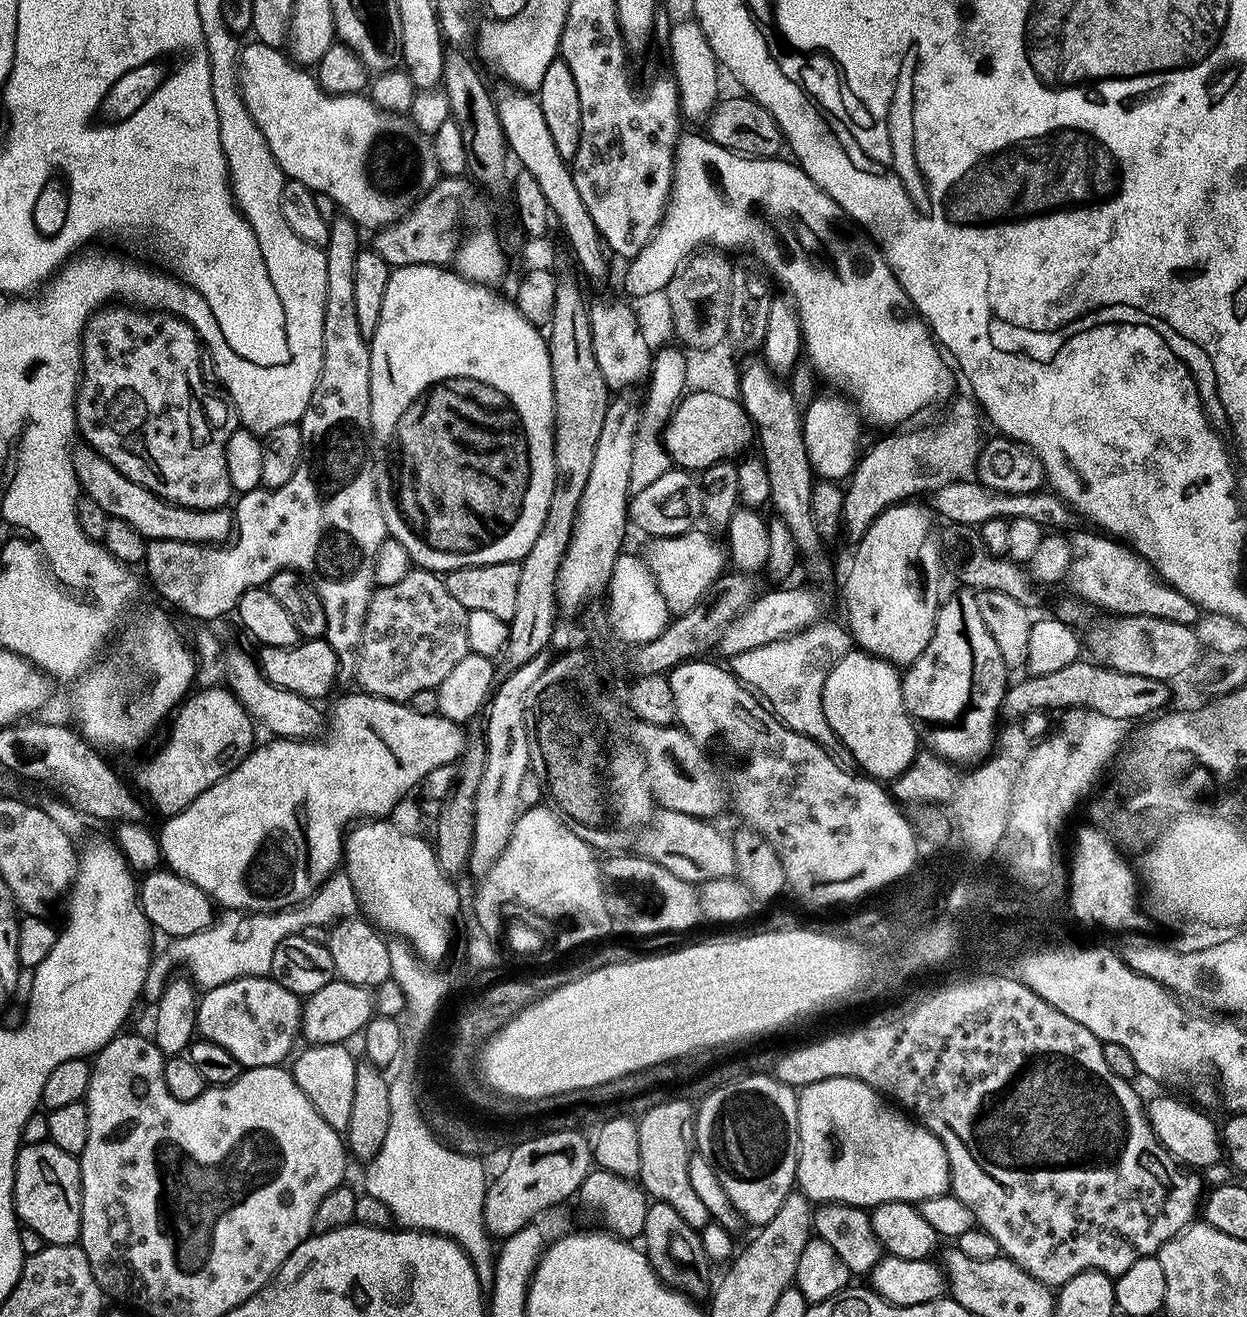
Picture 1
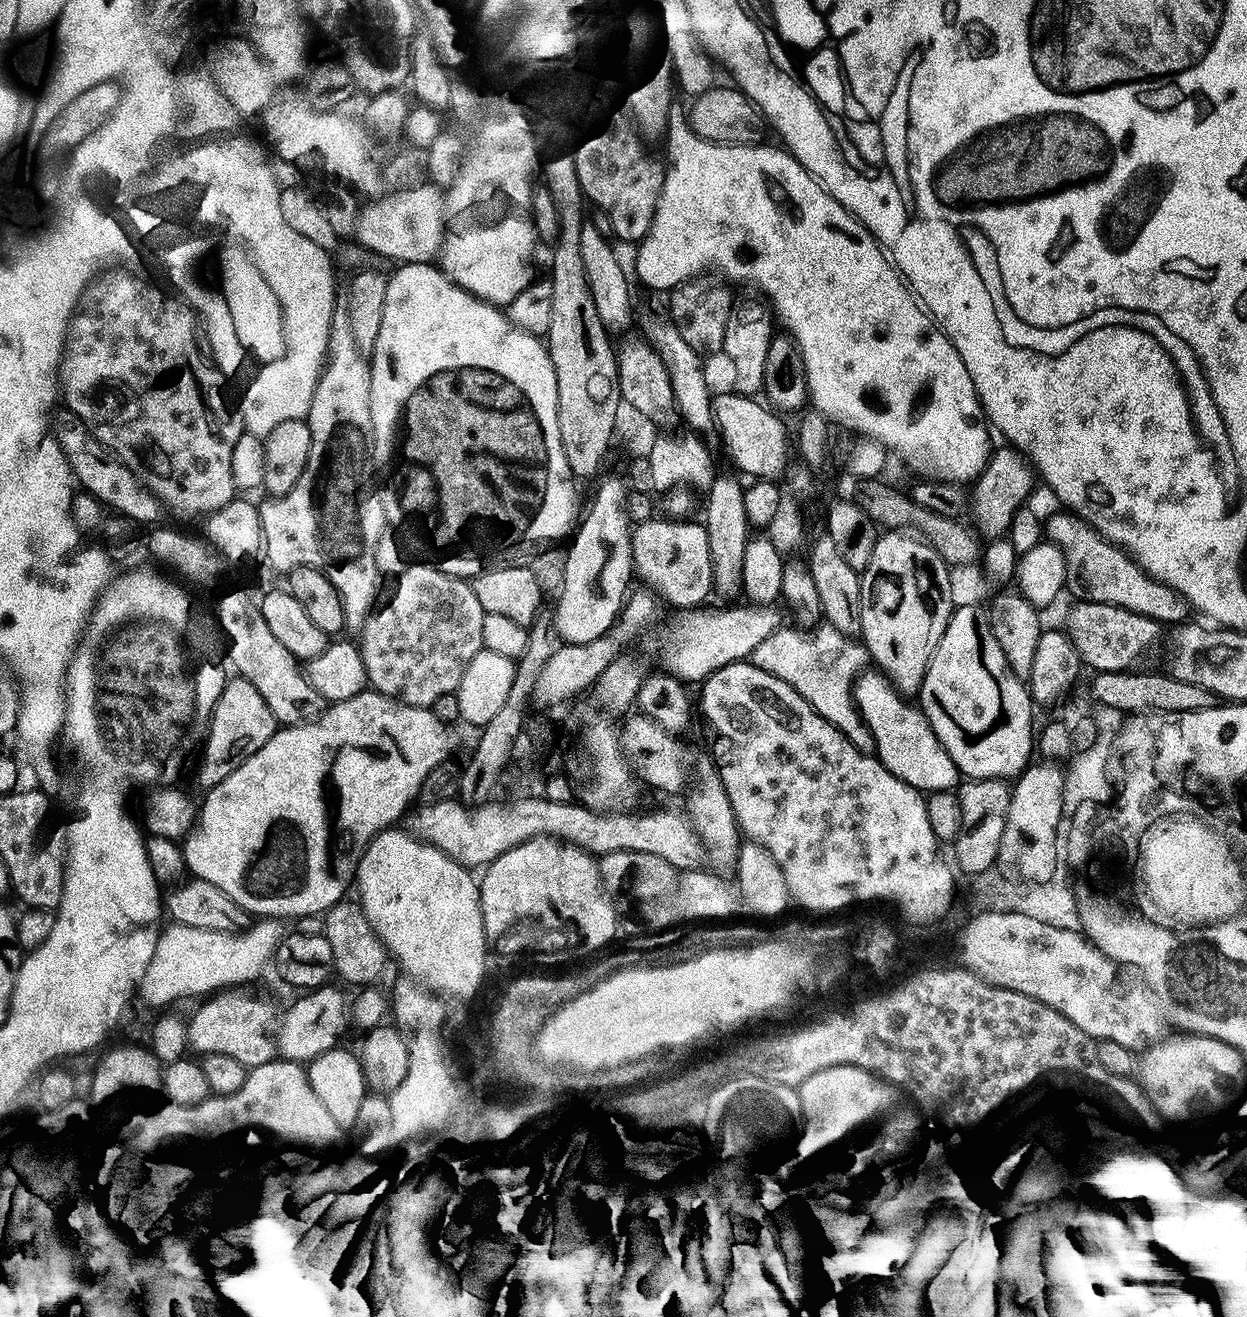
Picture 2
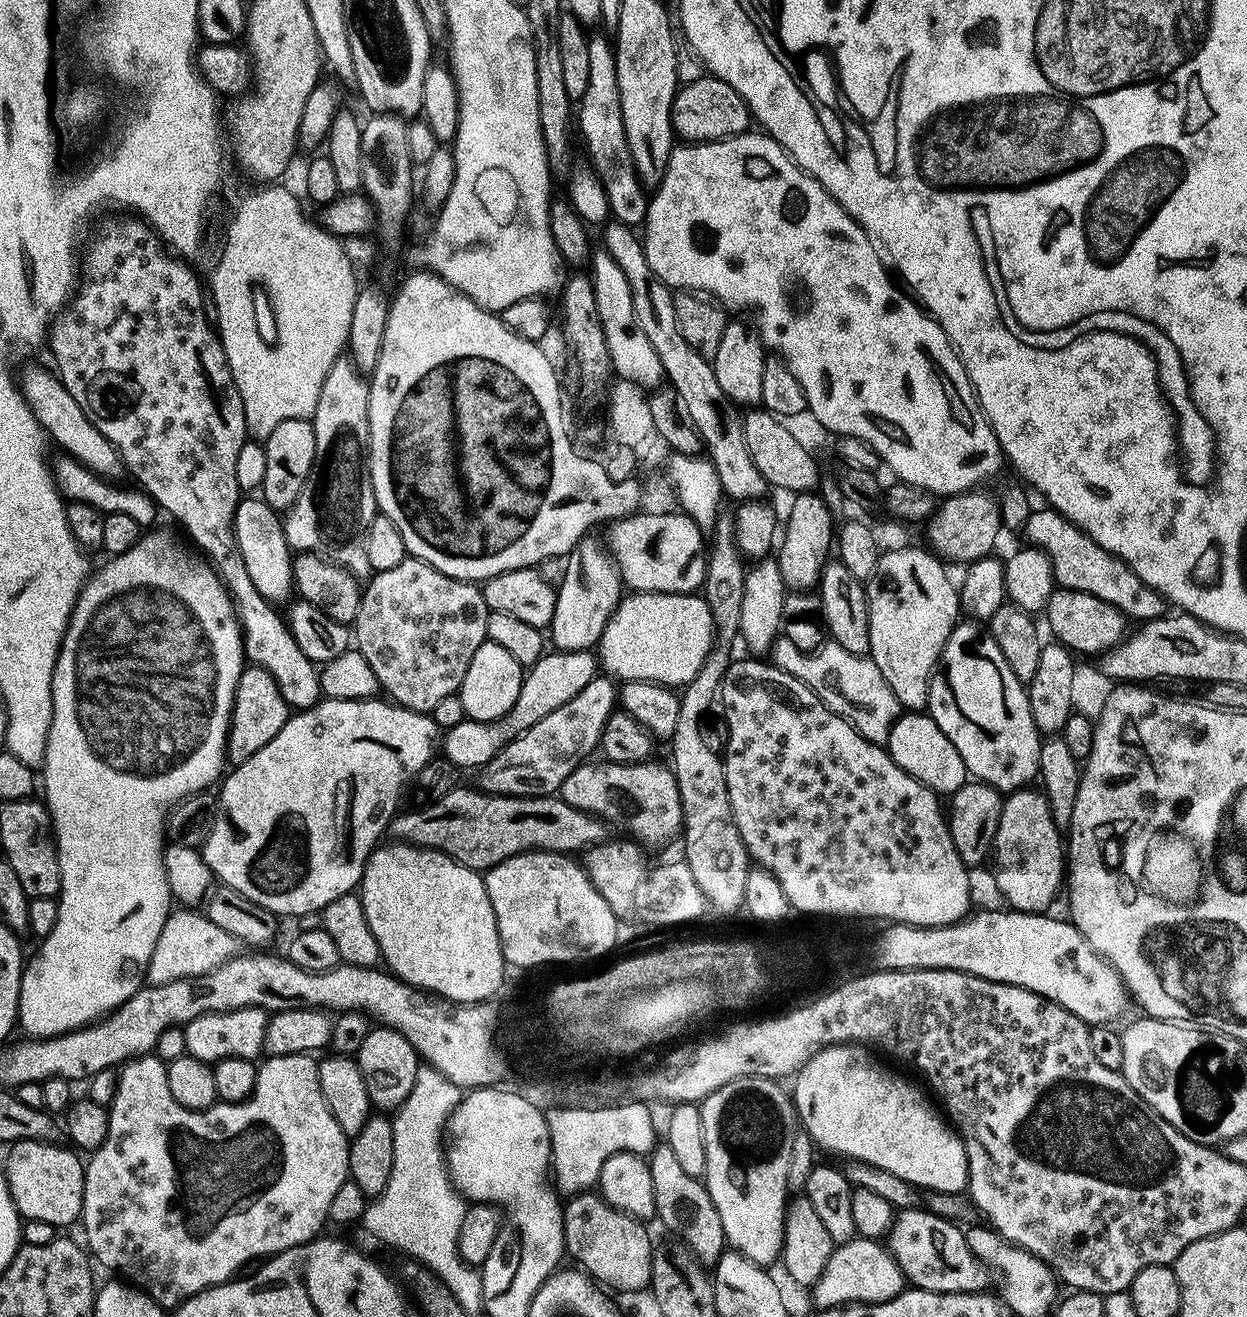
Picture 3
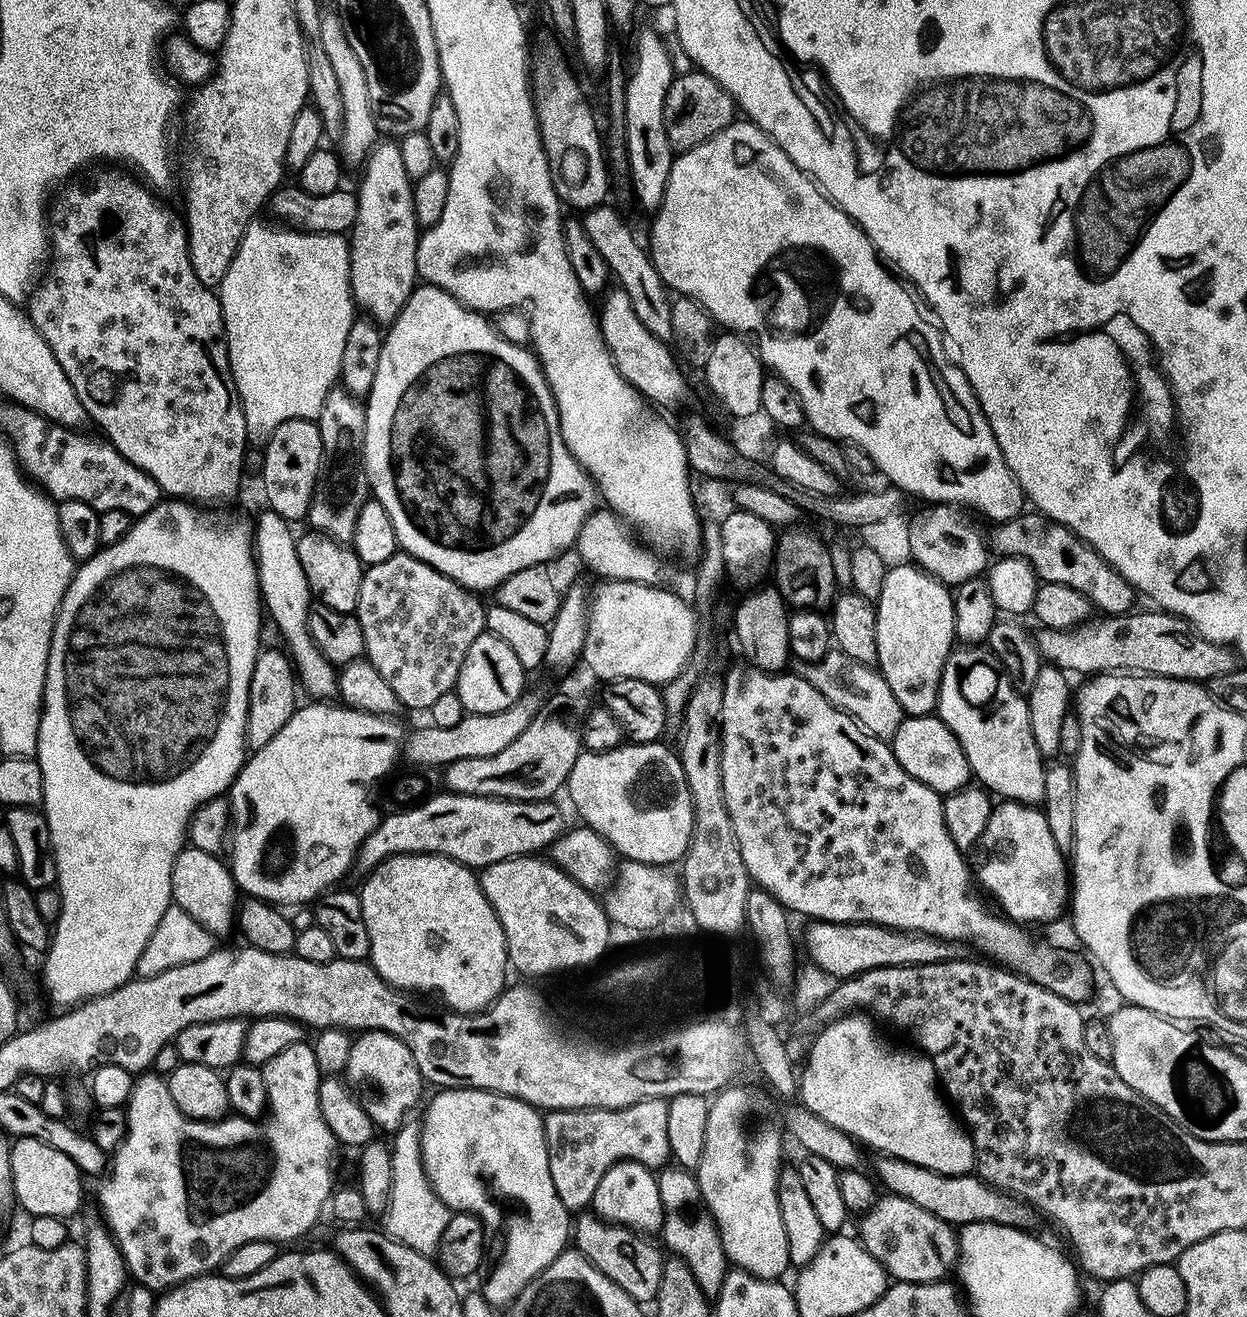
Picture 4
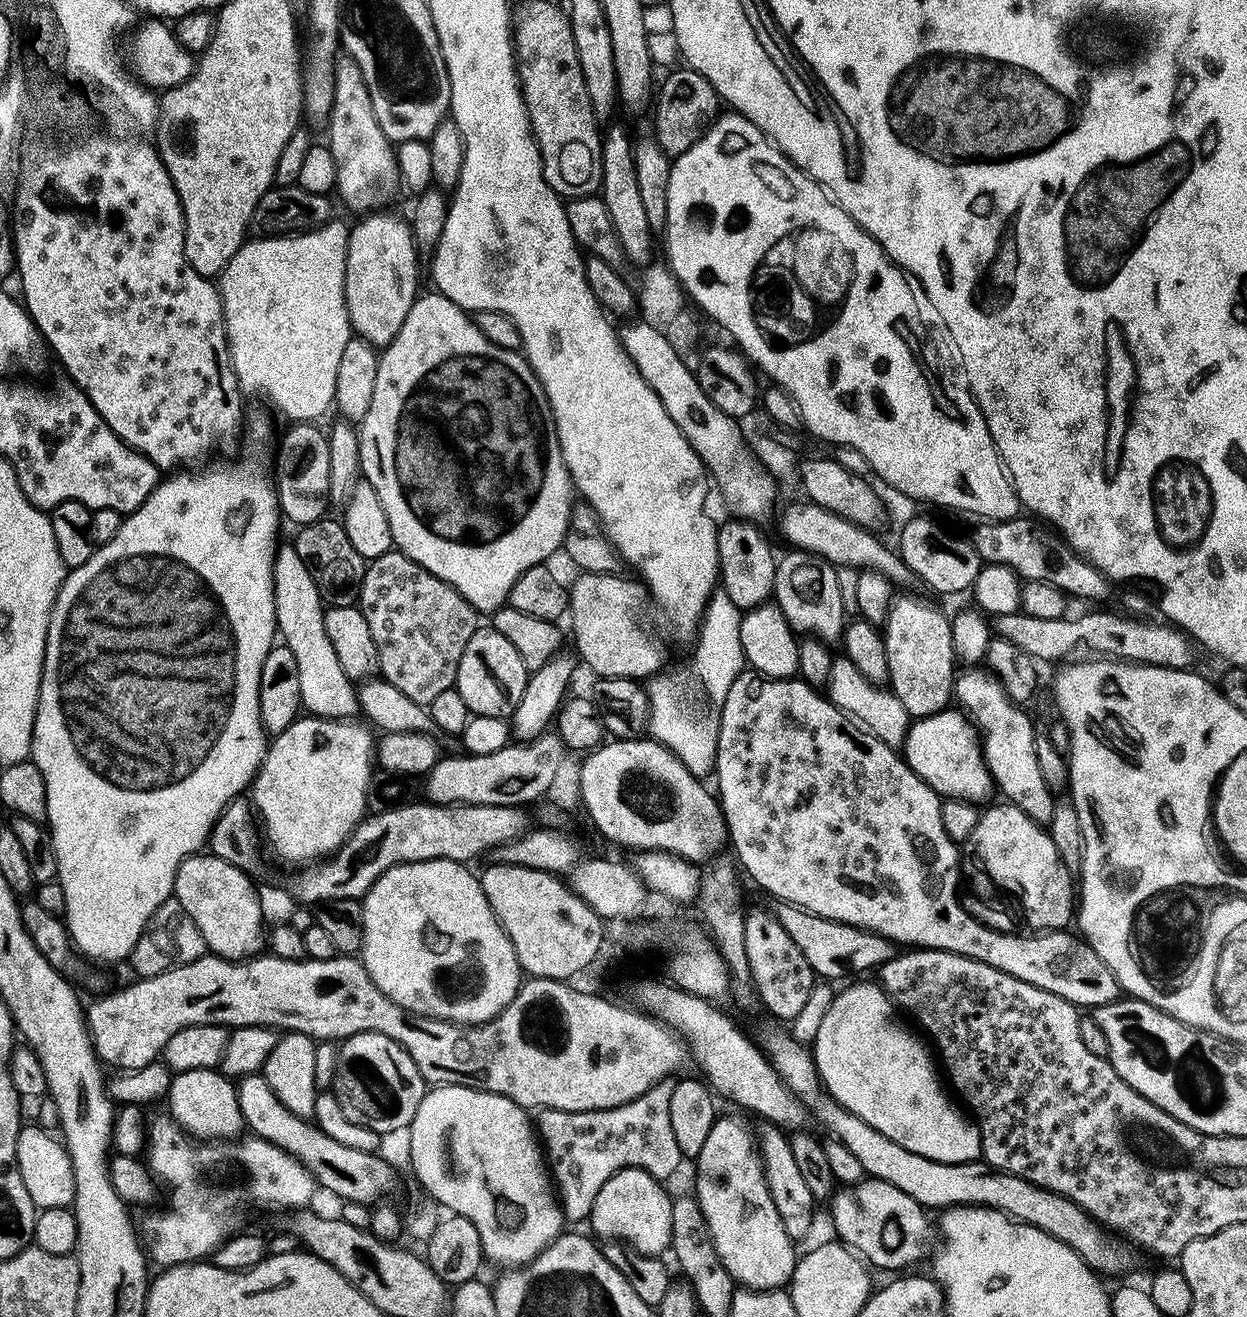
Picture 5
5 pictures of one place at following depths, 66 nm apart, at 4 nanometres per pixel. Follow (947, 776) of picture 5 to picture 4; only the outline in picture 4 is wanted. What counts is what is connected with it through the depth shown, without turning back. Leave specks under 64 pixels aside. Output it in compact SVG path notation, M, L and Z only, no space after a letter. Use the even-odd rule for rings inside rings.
M939 715L908 716L898 726L890 747L906 774L918 778L918 782L941 794L957 792L973 779L972 767L968 765L958 738L954 738L952 731L940 721Z

